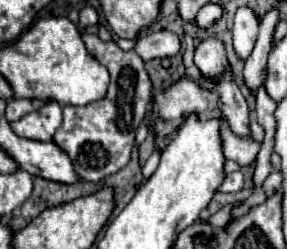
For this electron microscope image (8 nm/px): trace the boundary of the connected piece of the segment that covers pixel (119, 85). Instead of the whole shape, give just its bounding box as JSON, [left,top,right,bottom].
[53,34,151,182]

